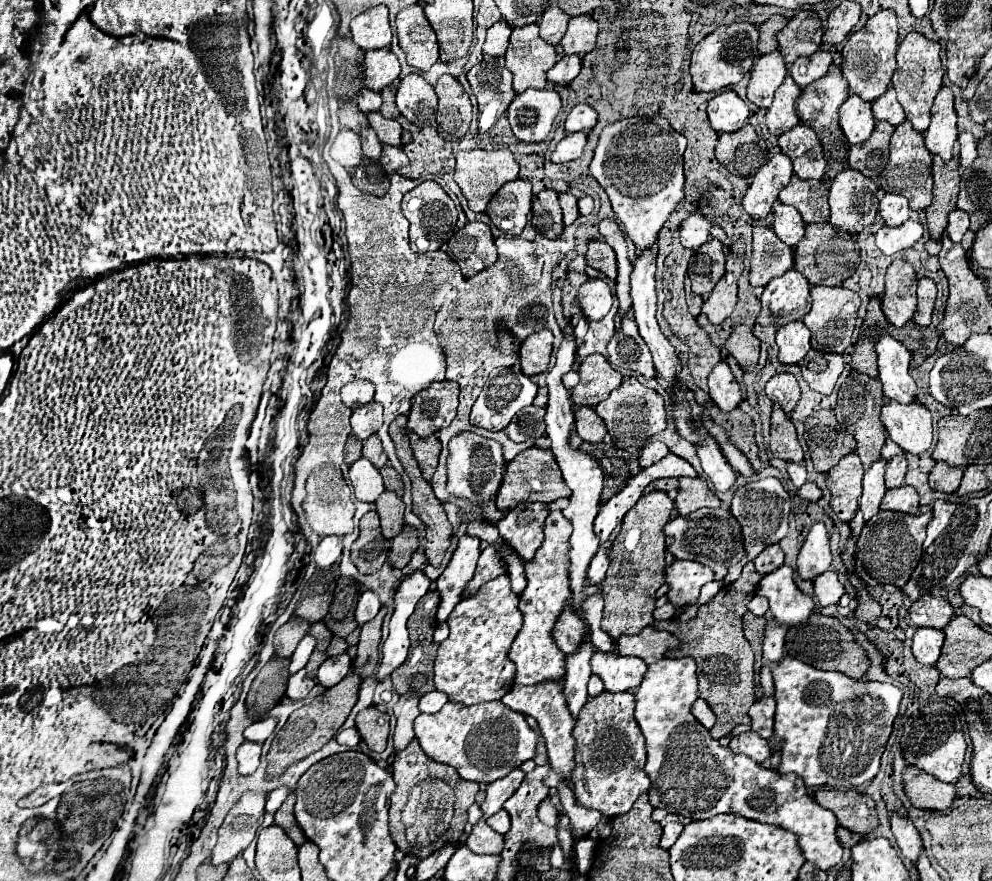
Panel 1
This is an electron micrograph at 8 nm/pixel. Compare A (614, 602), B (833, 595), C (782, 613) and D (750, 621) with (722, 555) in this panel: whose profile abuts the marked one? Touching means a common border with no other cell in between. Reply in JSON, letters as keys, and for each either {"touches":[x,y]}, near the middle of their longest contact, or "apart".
{"A":{"touches":[664,533]},"B":"apart","C":"apart","D":"apart"}

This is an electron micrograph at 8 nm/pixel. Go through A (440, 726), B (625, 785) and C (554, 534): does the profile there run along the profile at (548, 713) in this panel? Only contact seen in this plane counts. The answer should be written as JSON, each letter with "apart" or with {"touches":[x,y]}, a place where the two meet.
{"A":{"touches":[512,709]},"B":{"touches":[573,750]},"C":{"touches":[538,683]}}

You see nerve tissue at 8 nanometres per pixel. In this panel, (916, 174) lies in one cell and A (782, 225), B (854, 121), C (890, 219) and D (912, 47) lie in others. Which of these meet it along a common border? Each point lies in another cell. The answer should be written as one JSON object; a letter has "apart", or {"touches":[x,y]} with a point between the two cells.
{"A":"apart","B":"apart","C":{"touches":[904,197]},"D":{"touches":[912,126]}}

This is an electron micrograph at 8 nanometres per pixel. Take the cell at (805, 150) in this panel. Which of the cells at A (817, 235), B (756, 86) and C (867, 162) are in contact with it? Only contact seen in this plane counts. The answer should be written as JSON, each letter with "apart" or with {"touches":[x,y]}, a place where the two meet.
{"A":"apart","B":"apart","C":"apart"}

